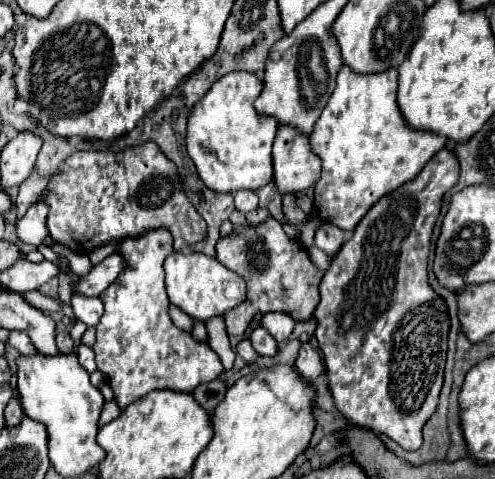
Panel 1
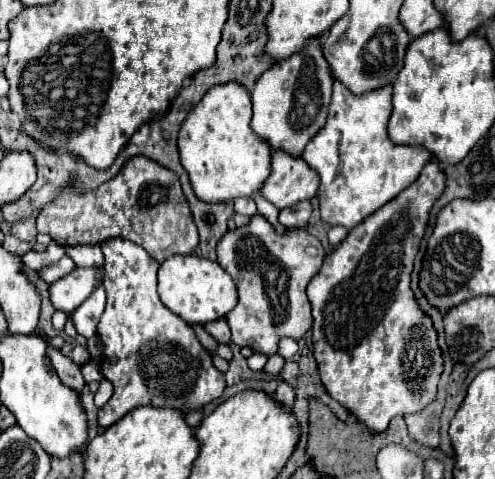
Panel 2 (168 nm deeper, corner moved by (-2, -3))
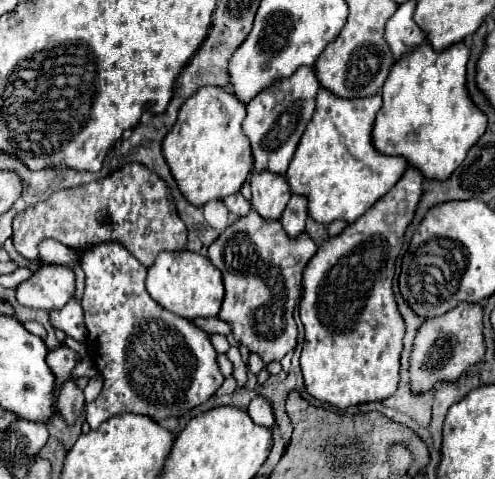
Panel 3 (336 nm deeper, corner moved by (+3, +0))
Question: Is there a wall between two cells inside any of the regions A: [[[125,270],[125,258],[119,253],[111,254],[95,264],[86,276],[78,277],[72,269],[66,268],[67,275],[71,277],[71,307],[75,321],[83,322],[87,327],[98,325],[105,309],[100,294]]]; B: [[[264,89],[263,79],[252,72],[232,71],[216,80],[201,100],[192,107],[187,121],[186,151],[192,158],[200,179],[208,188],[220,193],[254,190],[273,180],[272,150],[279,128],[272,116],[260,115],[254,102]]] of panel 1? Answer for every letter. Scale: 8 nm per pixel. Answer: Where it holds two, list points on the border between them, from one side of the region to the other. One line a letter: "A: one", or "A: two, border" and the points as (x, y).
A: two, border (78, 277), (78, 283), (75, 288), (85, 295), (98, 297)
B: one

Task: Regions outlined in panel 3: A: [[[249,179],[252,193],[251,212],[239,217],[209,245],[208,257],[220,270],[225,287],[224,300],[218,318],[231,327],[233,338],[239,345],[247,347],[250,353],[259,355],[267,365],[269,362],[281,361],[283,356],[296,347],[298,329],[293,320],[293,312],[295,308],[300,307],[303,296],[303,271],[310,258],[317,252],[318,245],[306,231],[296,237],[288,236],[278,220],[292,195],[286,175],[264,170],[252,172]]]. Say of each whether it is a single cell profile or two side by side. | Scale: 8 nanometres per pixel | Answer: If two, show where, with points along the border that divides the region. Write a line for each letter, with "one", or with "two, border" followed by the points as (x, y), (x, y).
A: two, border (252, 209), (263, 217), (277, 219)

